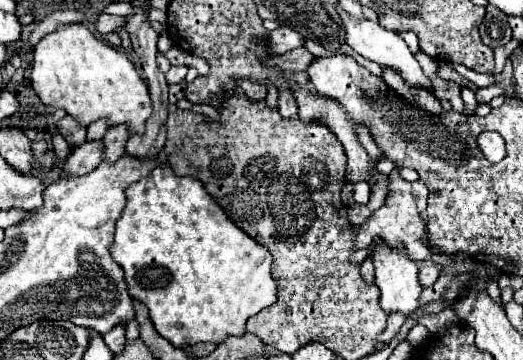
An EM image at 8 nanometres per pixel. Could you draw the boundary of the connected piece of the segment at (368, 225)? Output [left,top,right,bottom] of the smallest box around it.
[357,168,451,267]

